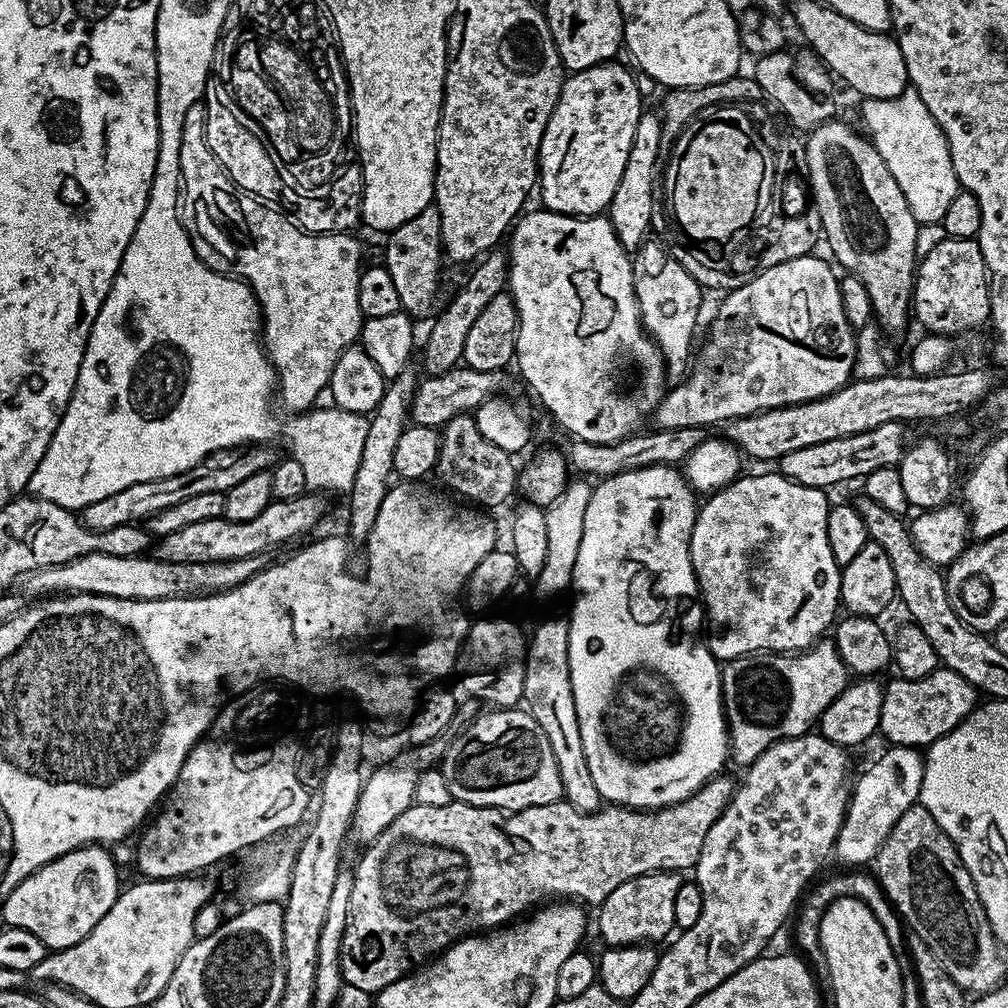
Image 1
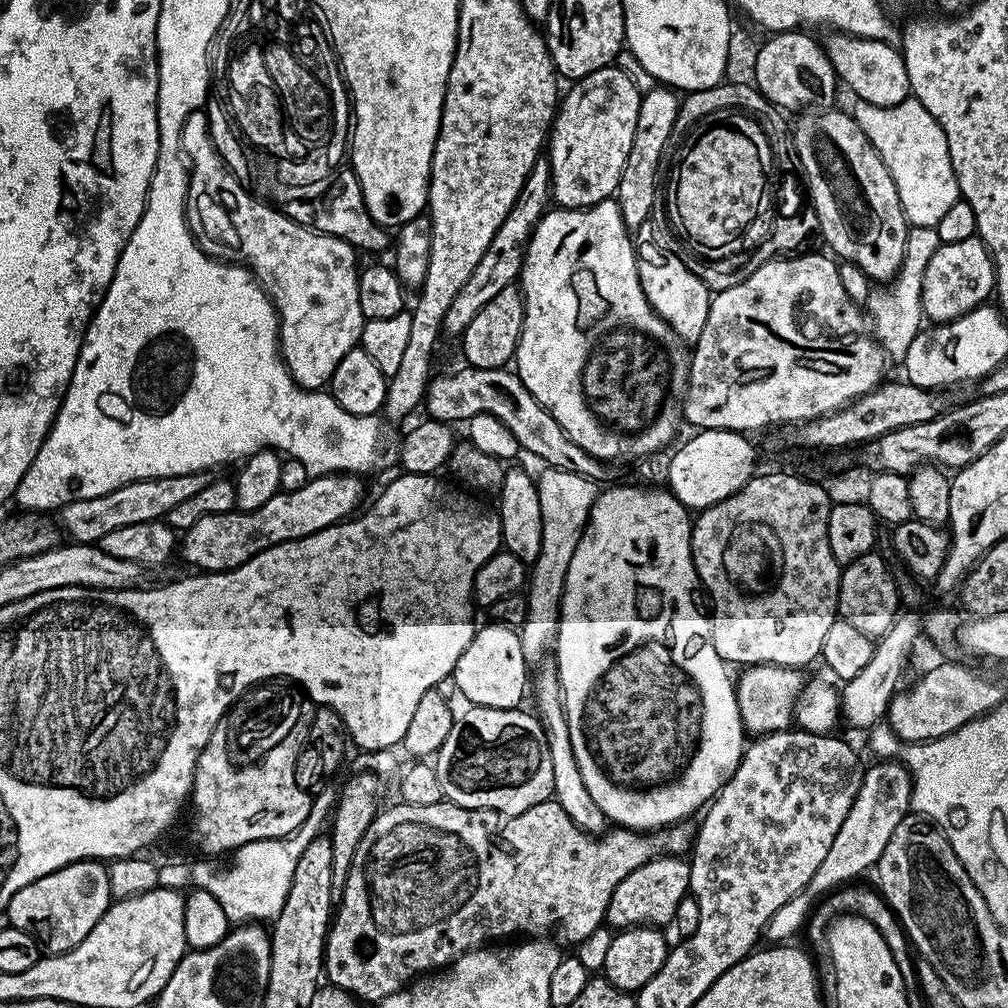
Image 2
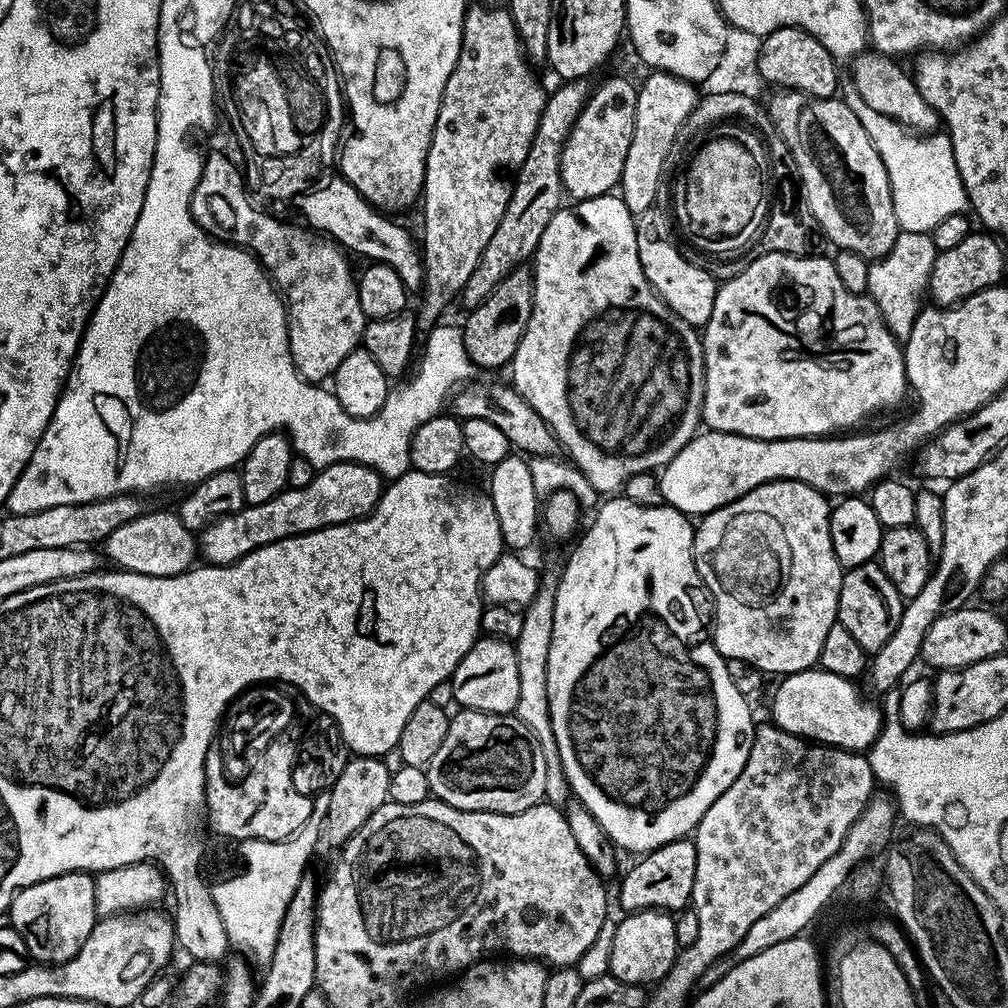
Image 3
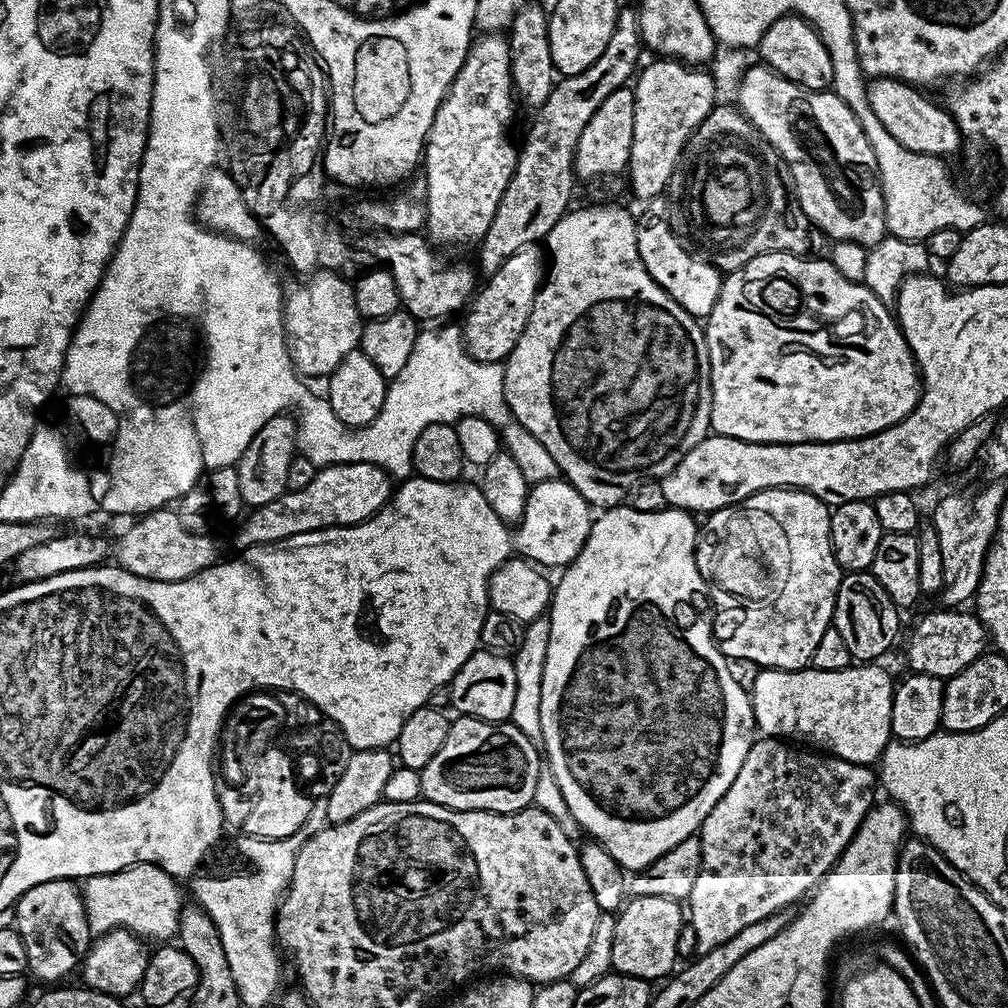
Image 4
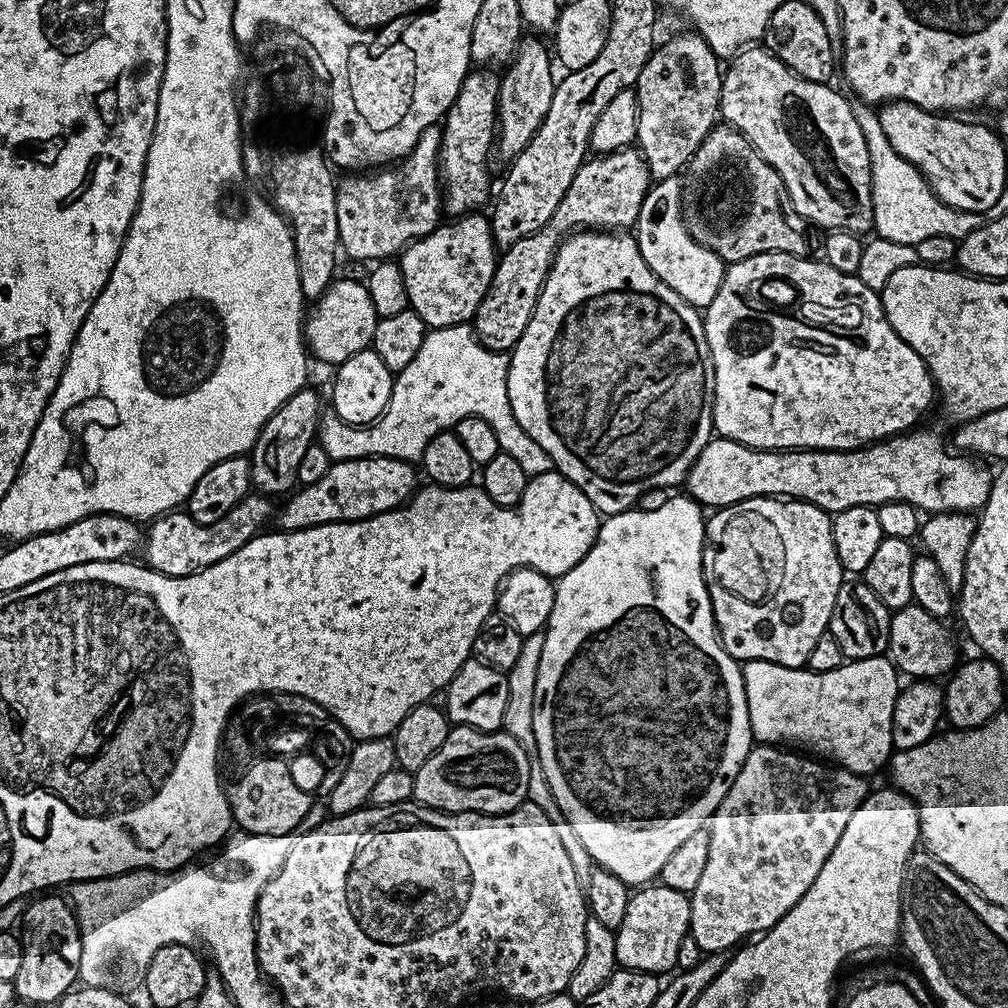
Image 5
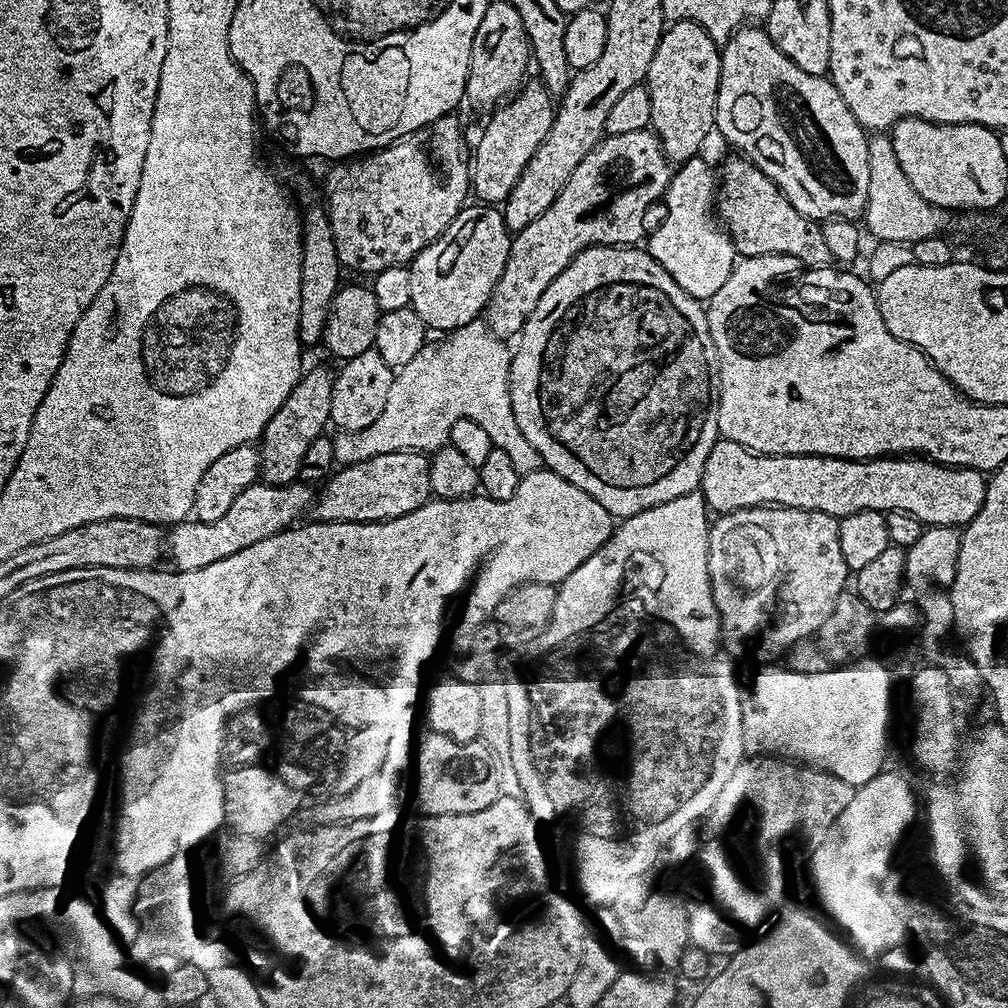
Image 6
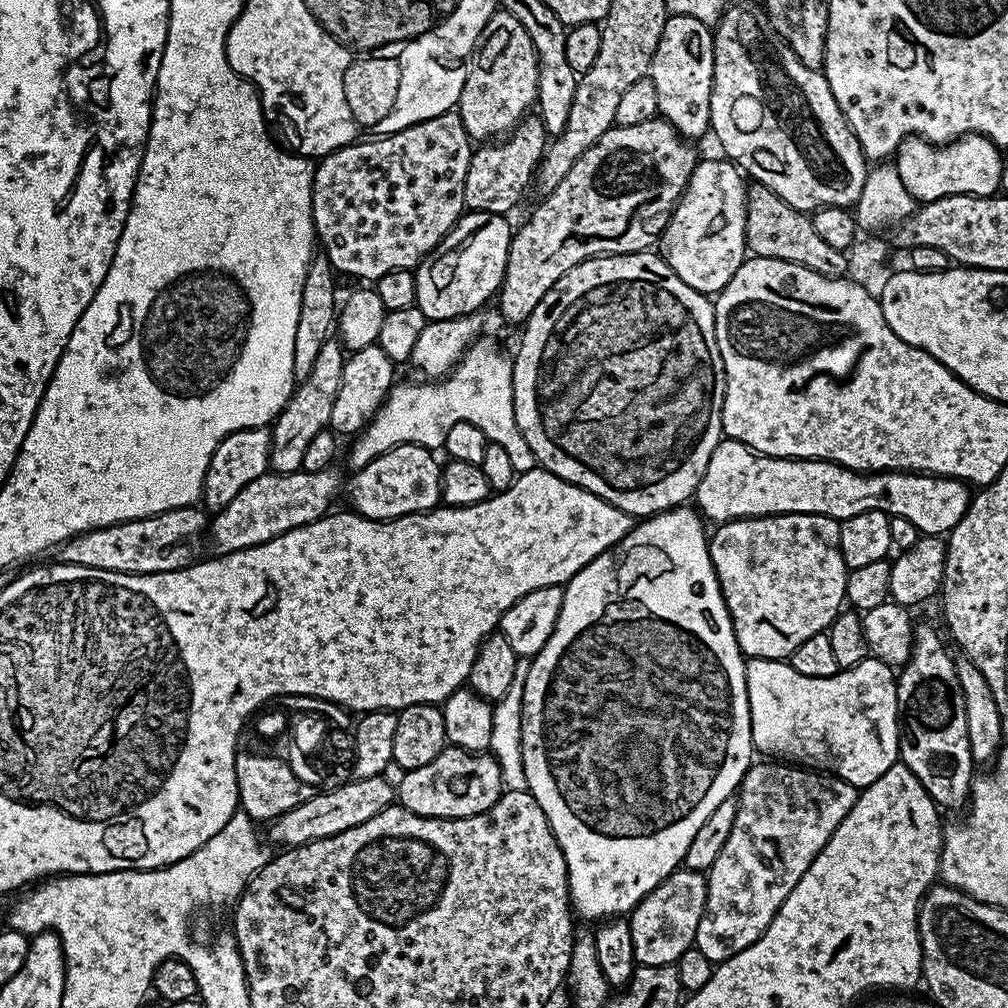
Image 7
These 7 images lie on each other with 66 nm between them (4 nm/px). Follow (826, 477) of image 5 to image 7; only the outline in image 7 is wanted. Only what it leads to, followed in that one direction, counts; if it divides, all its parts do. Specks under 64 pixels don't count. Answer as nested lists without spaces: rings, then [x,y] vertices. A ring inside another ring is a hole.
[[[721,439],[720,445],[710,454],[706,474],[698,482],[694,504],[705,517],[727,522],[746,520],[753,516],[778,516],[782,512],[809,512],[819,516],[830,516],[841,522],[854,514],[870,510],[887,512],[889,517],[910,518],[914,526],[926,536],[943,537],[964,517],[970,503],[970,488],[965,481],[951,480],[948,476],[930,476],[914,472],[852,472],[830,460],[798,460],[779,456],[762,456],[737,440]]]

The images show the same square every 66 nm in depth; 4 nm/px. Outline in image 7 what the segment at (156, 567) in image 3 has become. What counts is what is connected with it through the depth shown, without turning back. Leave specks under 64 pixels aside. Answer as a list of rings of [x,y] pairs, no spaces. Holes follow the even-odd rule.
[[[333,466],[326,470],[318,470],[317,472],[291,472],[290,474],[282,474],[281,472],[273,472],[271,470],[264,475],[254,478],[254,482],[250,482],[250,486],[246,486],[236,497],[230,502],[230,506],[226,506],[221,512],[215,513],[210,520],[210,544],[216,547],[217,553],[237,552],[238,550],[246,550],[250,546],[258,546],[270,542],[274,538],[278,538],[282,534],[286,534],[295,528],[306,526],[310,522],[319,520],[321,516],[329,515],[330,509],[333,507],[332,499],[342,492],[342,476],[340,480],[339,467]]]

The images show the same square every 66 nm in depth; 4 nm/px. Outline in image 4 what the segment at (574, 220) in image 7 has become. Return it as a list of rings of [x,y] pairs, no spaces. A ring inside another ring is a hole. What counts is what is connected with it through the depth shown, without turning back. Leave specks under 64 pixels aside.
[[[531,244],[522,246],[518,254],[510,254],[510,258],[506,258],[506,262],[502,262],[502,266],[498,266],[498,270],[479,285],[467,309],[468,317],[462,323],[464,347],[475,360],[483,364],[507,361],[518,338],[522,338],[522,330],[526,330],[541,283],[542,248],[540,244]]]

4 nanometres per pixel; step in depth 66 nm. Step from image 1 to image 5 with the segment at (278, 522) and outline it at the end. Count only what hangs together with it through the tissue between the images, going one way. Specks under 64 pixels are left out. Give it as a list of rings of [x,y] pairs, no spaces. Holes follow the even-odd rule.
[[[385,456],[335,461],[318,482],[297,487],[281,508],[279,505],[274,520],[280,523],[277,524],[279,531],[293,532],[336,524],[339,520],[364,520],[379,512],[389,512],[408,503],[412,493],[417,491],[416,472],[412,468],[415,467],[409,461]]]

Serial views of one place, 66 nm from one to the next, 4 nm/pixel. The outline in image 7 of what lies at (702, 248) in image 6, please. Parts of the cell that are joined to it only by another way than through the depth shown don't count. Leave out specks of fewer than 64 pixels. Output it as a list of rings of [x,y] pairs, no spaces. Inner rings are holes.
[[[697,159],[686,190],[667,217],[664,237],[658,240],[659,251],[674,274],[695,292],[705,294],[718,294],[724,289],[746,259],[746,180],[731,160],[719,159]]]

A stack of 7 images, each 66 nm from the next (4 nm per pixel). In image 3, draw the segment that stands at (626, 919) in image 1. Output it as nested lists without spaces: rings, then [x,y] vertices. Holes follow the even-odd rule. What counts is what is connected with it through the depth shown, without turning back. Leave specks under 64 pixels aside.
[[[681,838],[655,848],[653,852],[641,855],[640,860],[620,880],[620,904],[625,913],[641,912],[647,908],[659,908],[673,914],[689,907],[694,878],[698,870],[696,841],[692,838]]]

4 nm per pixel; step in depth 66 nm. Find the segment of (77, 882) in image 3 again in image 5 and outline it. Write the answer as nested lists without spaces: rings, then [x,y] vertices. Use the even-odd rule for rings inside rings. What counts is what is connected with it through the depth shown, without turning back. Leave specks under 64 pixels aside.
[[[40,894],[31,901],[32,905],[22,912],[22,967],[18,969],[14,981],[17,997],[32,1004],[51,1006],[58,998],[72,991],[80,978],[82,962],[82,938],[80,923],[69,901],[56,894]],[[37,899],[37,900],[36,900]],[[36,900],[36,901],[35,901]]]

